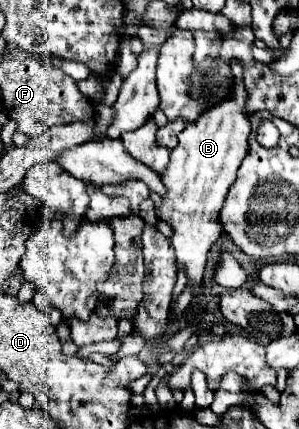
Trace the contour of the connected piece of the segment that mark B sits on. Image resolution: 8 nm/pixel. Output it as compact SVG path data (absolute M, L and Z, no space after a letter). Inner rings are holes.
M231 59L229 67L233 73L231 95L207 107L197 117L197 121L187 123L185 129L177 135L179 145L171 149L171 161L163 173L167 197L161 205L155 207L157 217L167 221L175 229L171 243L177 253L177 265L185 267L189 283L197 287L203 281L207 253L223 231L215 221L219 219L219 211L229 187L237 179L237 169L249 151L247 137L251 131L251 123L245 109L247 91L243 85L243 65L239 59Z

